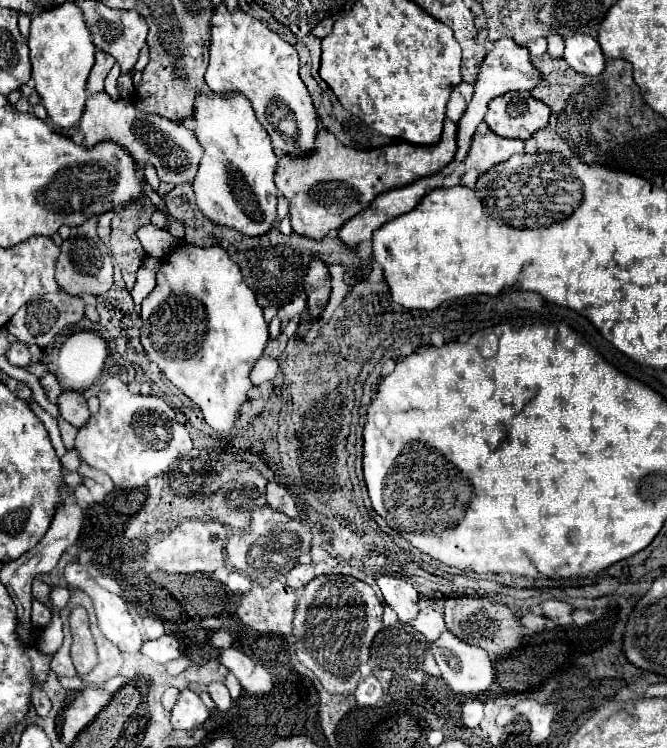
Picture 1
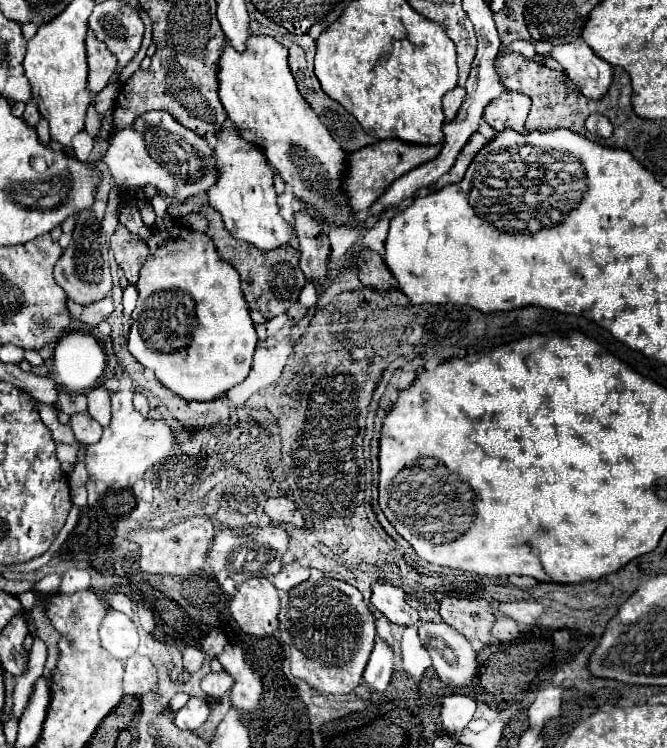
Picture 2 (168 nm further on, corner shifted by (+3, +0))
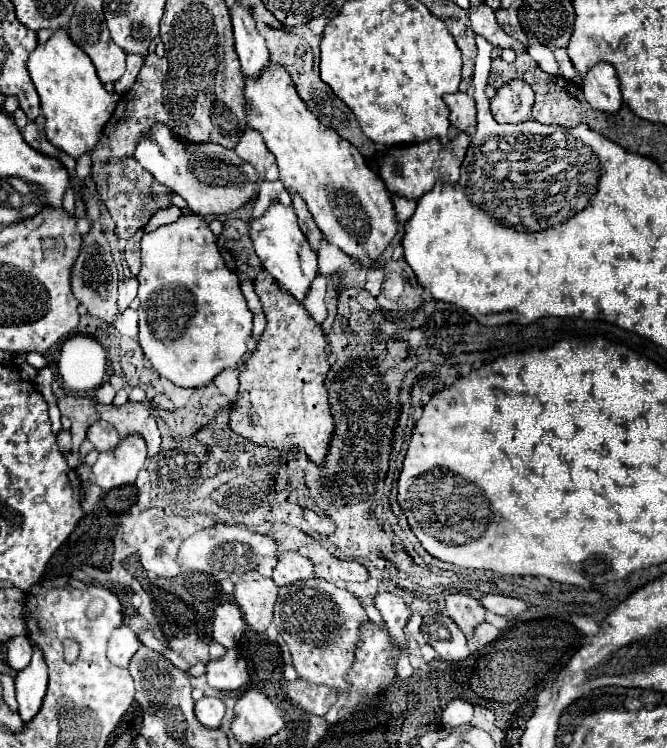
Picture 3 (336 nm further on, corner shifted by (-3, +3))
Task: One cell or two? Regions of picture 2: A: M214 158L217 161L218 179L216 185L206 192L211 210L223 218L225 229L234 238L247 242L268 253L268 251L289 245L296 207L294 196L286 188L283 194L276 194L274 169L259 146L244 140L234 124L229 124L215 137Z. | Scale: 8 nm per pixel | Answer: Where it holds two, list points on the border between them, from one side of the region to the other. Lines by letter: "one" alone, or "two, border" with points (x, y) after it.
A: two, border (278, 195), (277, 206), (280, 215), (291, 225)

